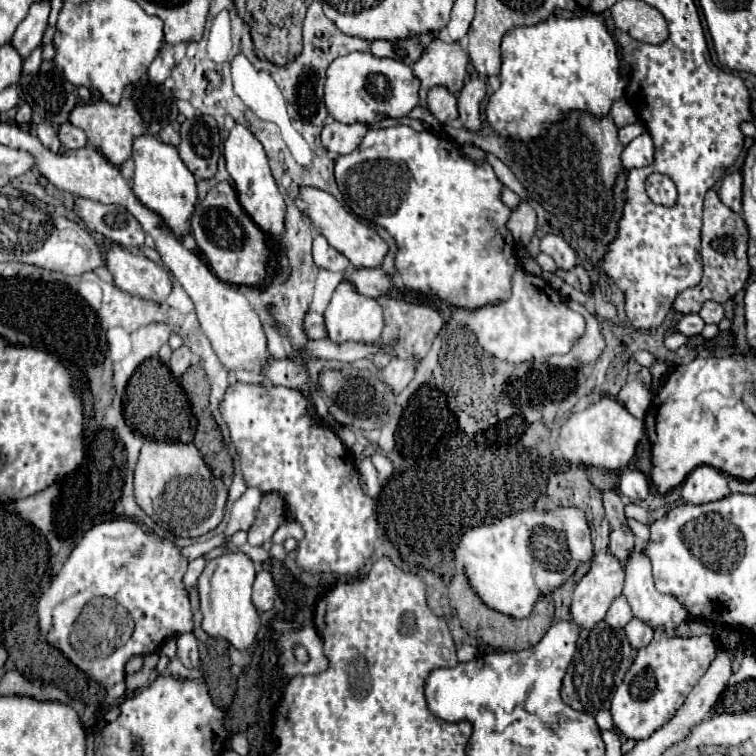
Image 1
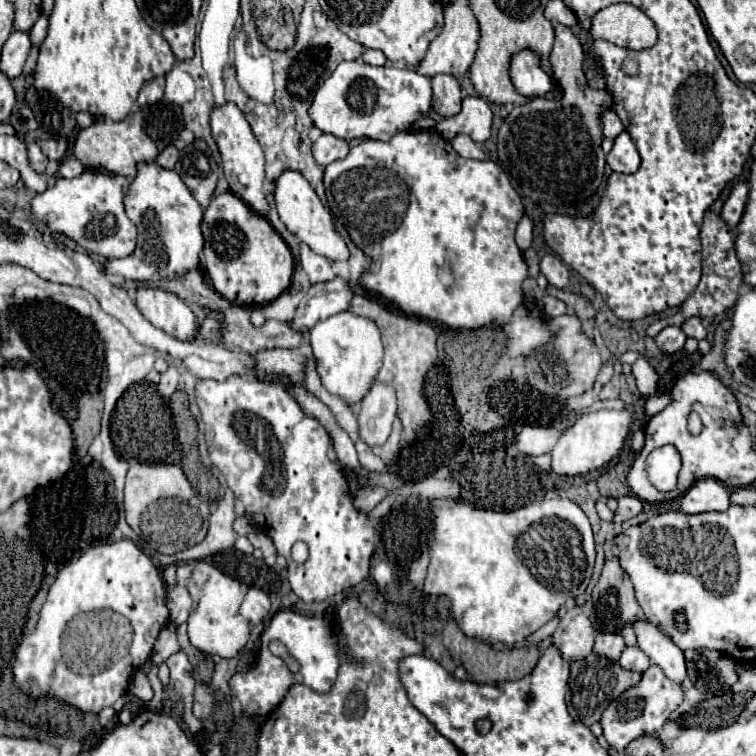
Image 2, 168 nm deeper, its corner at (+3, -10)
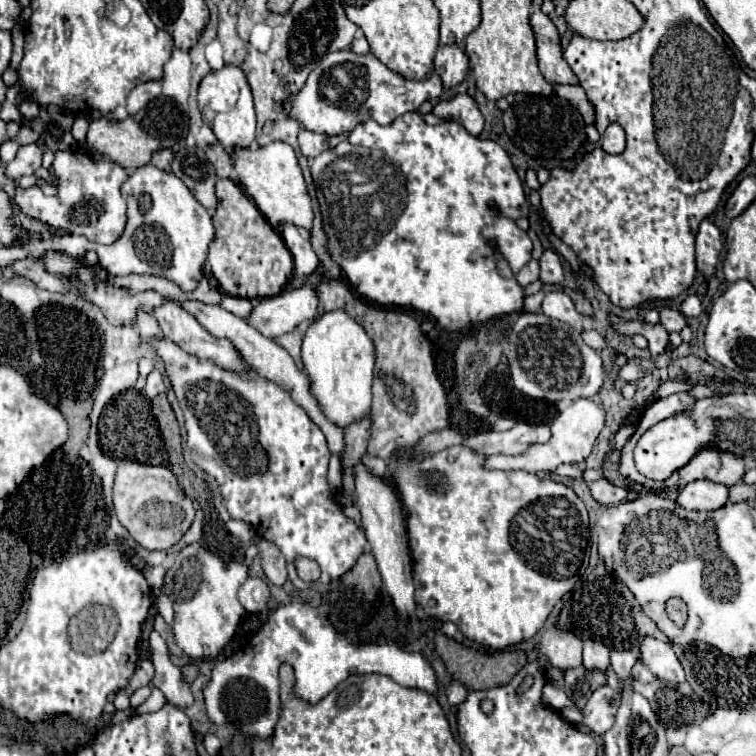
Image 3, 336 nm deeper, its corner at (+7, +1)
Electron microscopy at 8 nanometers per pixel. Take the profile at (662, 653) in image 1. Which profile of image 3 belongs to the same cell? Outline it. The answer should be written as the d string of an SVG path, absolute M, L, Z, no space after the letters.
M601 686L597 692L591 694L589 702L585 704L583 724L589 726L595 734L605 734L615 722L619 706L621 706L621 690Z

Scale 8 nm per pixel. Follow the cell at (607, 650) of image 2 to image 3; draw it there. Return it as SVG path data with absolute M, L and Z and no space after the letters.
M585 640L585 644L583 644L583 666L605 670L609 666L609 648L603 642Z

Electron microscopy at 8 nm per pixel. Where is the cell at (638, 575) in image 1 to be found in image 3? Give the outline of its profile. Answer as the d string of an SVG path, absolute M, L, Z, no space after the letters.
M643 636L641 638L641 658L657 678L669 680L675 684L685 682L683 666L677 660L669 642L663 642L655 636Z

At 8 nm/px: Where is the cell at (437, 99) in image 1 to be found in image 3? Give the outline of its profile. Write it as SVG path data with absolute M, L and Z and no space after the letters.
M459 44L455 46L439 46L435 54L435 74L443 80L445 88L457 88L459 82L463 82L469 68L469 60Z

